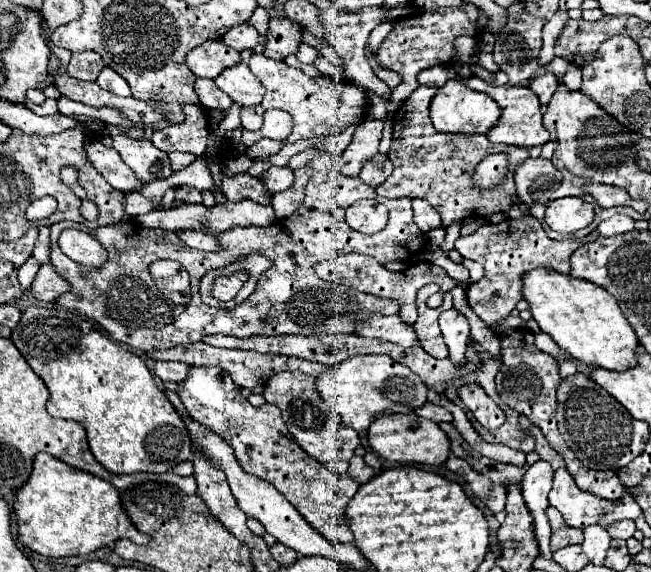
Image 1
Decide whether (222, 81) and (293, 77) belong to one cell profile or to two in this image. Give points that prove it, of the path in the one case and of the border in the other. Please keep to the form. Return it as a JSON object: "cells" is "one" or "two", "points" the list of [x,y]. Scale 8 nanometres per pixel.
{"cells":"two","points":[[243,107],[260,104],[265,95],[265,87],[249,68],[249,60],[256,53]]}

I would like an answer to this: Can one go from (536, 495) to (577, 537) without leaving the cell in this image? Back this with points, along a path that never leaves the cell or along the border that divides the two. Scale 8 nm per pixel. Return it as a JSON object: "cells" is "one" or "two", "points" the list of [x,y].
{"cells":"two","points":[[550,505],[549,508],[547,508],[546,513],[552,530],[552,534],[550,537],[550,549],[552,550],[552,552]]}

